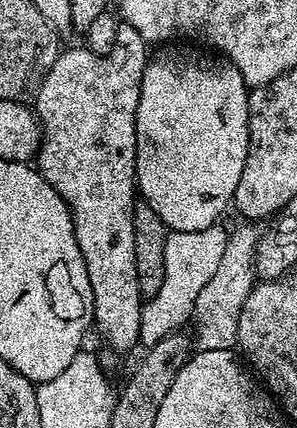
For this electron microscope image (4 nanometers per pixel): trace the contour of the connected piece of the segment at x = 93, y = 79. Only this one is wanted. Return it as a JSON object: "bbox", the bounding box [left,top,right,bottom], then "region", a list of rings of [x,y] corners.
{"bbox":[34,24,150,349],"region":[[[121,24],[114,51],[99,57],[79,48],[61,51],[36,93],[34,112],[42,136],[34,165],[72,212],[78,247],[90,275],[94,329],[110,348],[132,349],[140,340],[142,308],[134,263],[136,116],[150,45],[134,27]]]}

